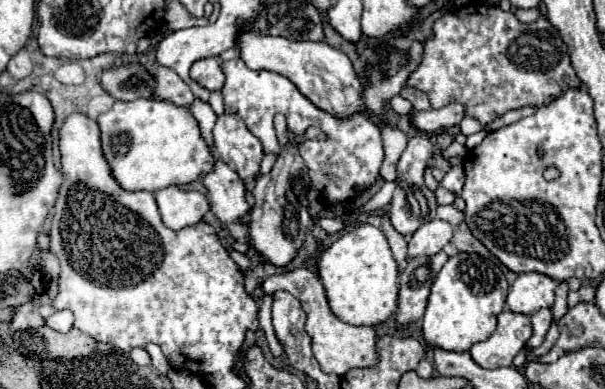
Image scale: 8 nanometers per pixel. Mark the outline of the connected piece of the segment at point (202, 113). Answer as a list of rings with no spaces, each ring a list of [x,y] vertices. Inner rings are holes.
[[[196,98],[196,100],[192,102],[192,106],[190,106],[190,112],[192,112],[194,118],[198,120],[198,126],[200,126],[200,132],[202,132],[202,136],[204,136],[204,140],[206,140],[208,146],[212,148],[212,142],[214,142],[214,138],[212,138],[212,128],[214,128],[214,122],[216,122],[214,110],[210,108],[208,102],[202,102],[200,98]]]

